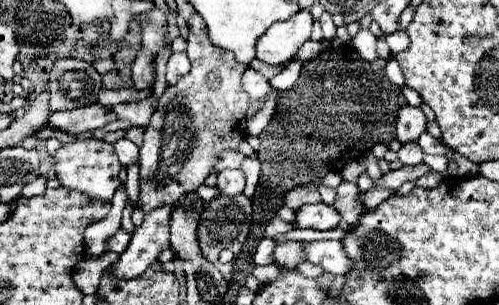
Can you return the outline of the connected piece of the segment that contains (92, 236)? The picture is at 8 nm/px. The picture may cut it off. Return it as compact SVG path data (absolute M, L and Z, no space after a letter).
M121 186L117 190L117 194L113 196L109 214L105 218L101 218L99 222L93 222L85 228L83 244L85 244L87 254L105 254L107 252L105 242L121 228L121 212L123 212L125 200L127 200L127 194L125 194L125 188Z

